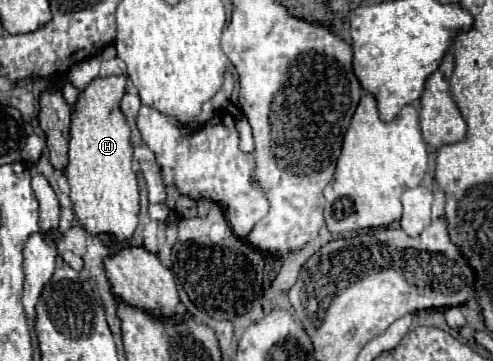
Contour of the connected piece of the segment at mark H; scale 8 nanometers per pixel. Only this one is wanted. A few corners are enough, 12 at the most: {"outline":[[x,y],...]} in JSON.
{"outline":[[125,75],[95,77],[71,115],[69,197],[91,235],[139,215]]}

